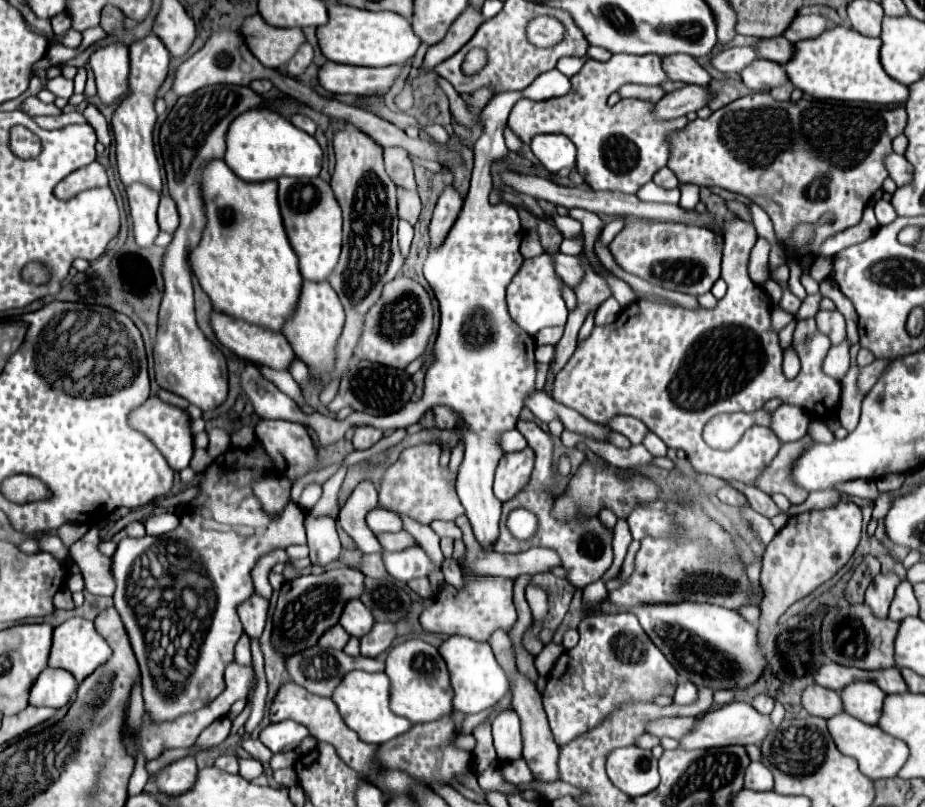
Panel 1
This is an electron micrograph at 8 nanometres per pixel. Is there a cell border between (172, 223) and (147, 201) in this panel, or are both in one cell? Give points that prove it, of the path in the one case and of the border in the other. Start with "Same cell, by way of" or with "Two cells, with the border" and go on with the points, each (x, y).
Two cells, with the border (161, 195), (161, 200), (159, 201), (159, 208), (157, 211), (157, 221), (161, 232)

